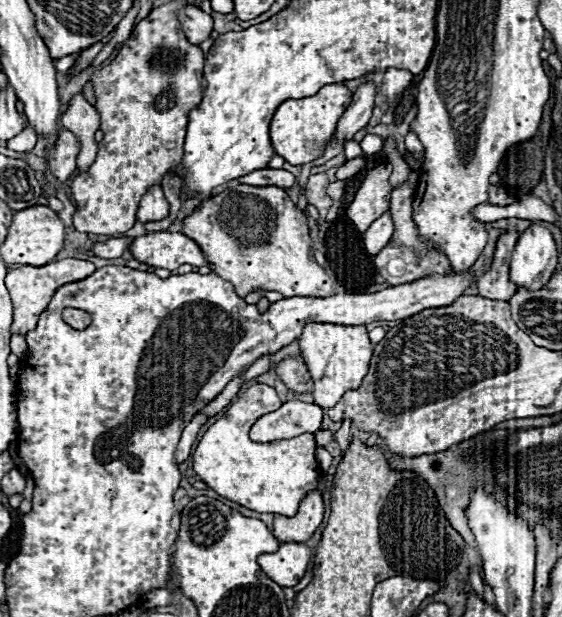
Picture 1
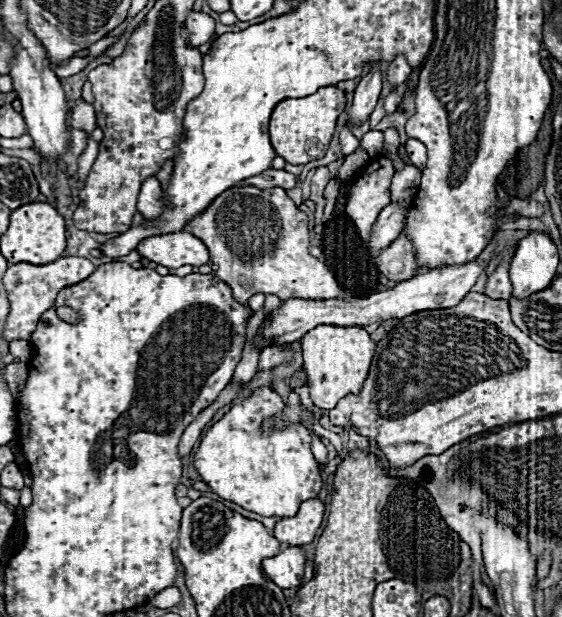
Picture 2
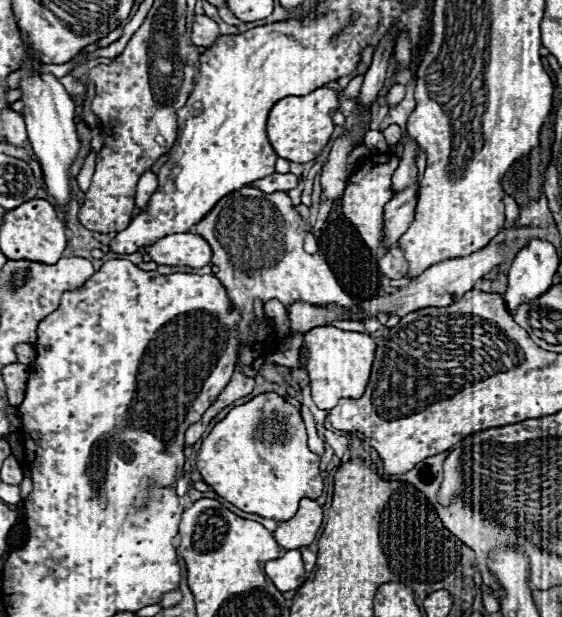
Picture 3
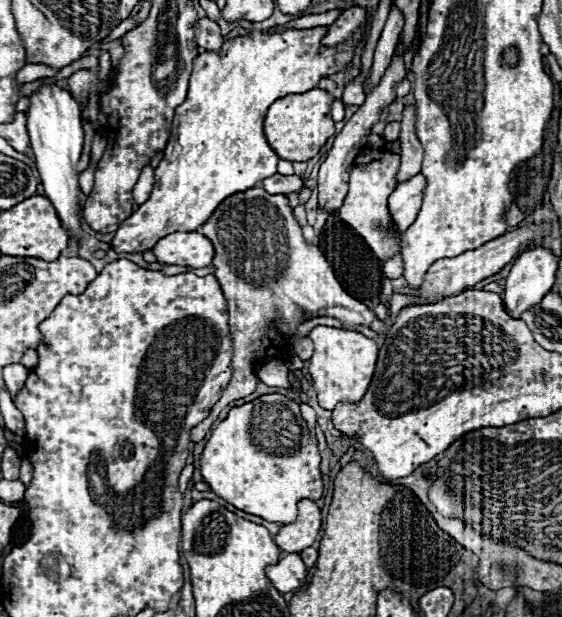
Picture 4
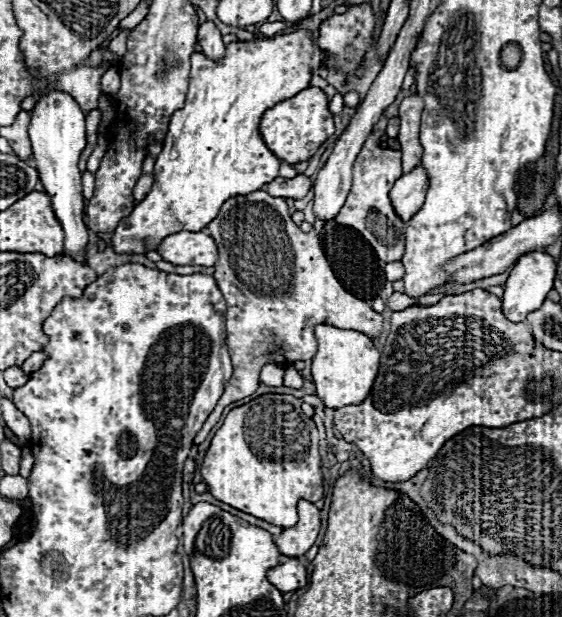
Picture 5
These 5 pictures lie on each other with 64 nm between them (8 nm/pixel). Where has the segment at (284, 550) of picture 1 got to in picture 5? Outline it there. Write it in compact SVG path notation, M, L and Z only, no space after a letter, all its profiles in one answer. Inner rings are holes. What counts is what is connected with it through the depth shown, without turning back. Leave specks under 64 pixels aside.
M286 558L284 564L278 564L268 570L268 580L280 592L294 592L308 584L308 570L298 558Z

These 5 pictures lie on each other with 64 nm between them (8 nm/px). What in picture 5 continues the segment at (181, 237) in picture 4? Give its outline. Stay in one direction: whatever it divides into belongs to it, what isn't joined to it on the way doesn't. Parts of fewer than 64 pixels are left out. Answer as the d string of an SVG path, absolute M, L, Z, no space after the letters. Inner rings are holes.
M178 232L162 240L156 250L162 260L176 266L204 266L210 268L218 262L214 240L204 232Z

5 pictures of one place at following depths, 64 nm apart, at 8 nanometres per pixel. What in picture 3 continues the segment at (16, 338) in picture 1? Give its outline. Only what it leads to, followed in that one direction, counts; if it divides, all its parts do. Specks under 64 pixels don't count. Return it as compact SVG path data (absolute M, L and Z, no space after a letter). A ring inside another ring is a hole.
M22 342L14 350L16 350L16 356L18 356L20 364L32 364L34 362L34 346L32 344Z

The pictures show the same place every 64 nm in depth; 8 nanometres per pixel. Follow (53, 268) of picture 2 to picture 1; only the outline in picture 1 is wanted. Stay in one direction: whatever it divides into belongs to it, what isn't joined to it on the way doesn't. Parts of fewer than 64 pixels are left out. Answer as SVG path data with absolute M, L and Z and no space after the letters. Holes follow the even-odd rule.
M64 258L52 264L44 266L20 266L16 270L10 270L6 274L6 288L10 290L12 304L14 304L14 322L10 326L12 334L26 334L36 328L38 316L46 310L52 294L68 282L76 282L80 278L88 278L88 274L94 274L96 266L88 260L78 260L78 258Z

